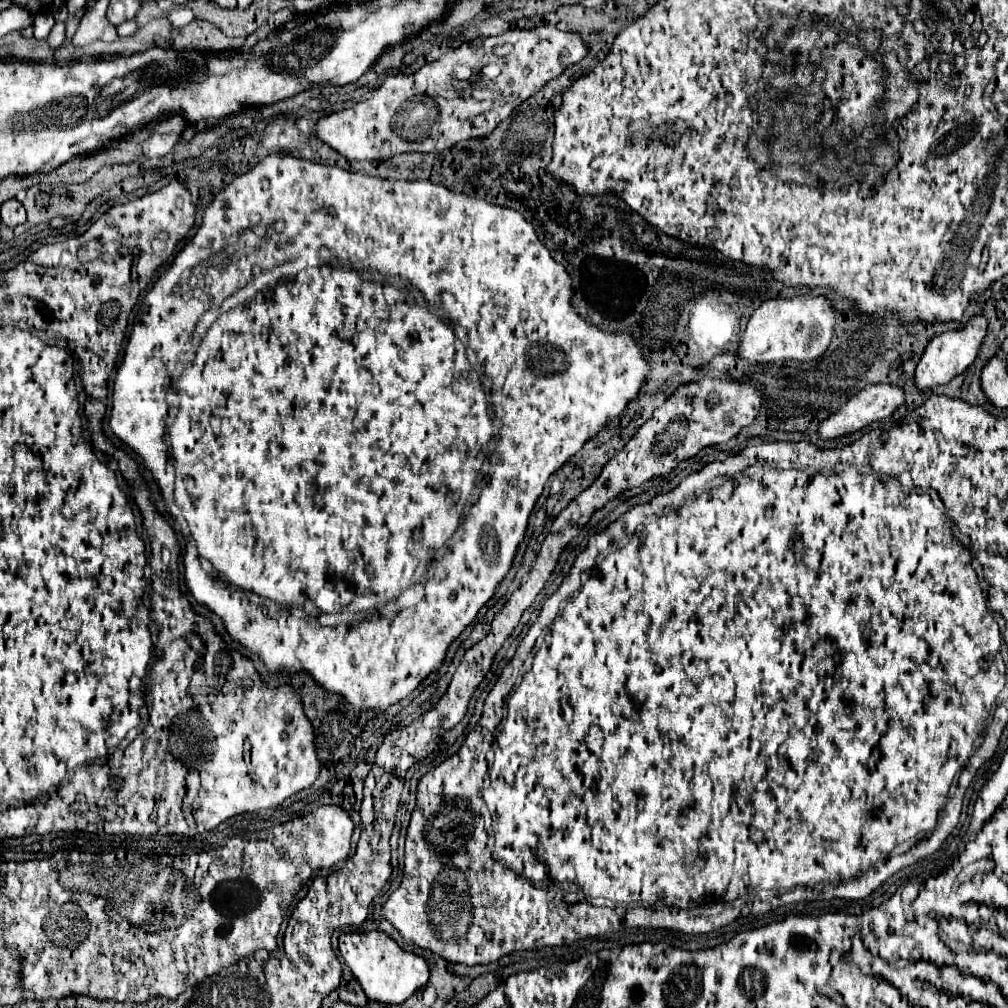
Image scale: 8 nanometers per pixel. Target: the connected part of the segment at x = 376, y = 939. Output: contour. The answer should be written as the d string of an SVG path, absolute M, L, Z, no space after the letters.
M385 931L349 933L339 937L339 951L361 983L365 995L377 1003L403 1003L429 981L429 965L423 957L401 949Z

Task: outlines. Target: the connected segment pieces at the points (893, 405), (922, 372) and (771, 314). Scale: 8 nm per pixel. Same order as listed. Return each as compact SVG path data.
M869 385L853 395L839 411L831 413L819 425L821 439L851 435L873 421L881 421L903 403L903 391L895 385Z
M977 315L971 319L971 323L961 329L961 331L947 331L943 335L937 335L935 339L929 341L925 353L921 355L917 367L915 367L915 387L919 391L925 391L929 387L935 387L935 385L945 385L949 383L953 377L961 375L977 357L977 351L979 351L979 345L985 337L985 331L987 331L987 319L985 315Z
M781 297L763 301L751 315L739 345L737 357L747 363L773 363L773 361L809 361L821 357L833 337L833 327L839 313L833 311L823 297Z

